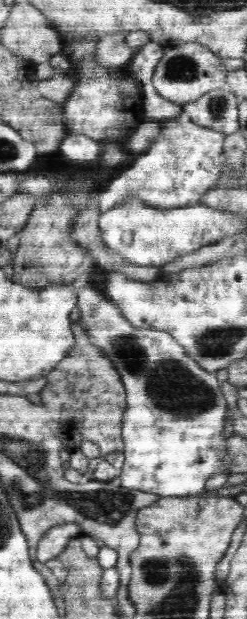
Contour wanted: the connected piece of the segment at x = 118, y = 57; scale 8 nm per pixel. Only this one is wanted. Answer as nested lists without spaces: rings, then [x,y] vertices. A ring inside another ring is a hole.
[[[119,32],[113,36],[107,34],[102,36],[97,44],[97,61],[102,66],[115,67],[123,66],[130,62],[139,47],[127,46],[125,35],[127,32]]]

